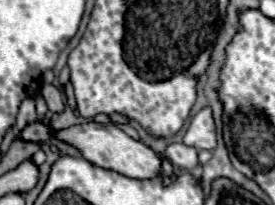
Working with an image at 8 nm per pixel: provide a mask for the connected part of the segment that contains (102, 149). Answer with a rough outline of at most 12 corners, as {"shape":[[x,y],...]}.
{"shape":[[34,122],[30,142],[50,136],[74,146],[88,162],[130,176],[154,178],[160,158],[114,124],[52,130]]}

